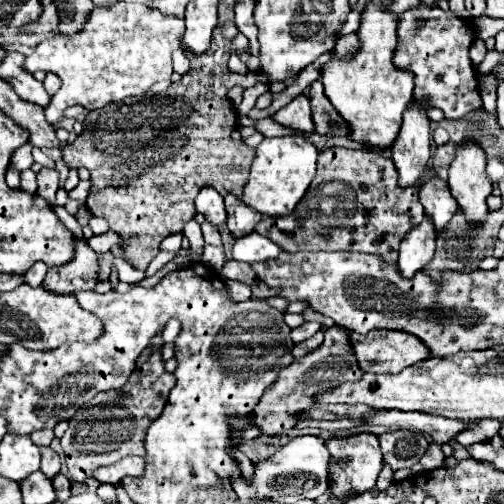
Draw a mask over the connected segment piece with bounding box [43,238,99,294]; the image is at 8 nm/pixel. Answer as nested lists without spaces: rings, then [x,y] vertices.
[[[75,238],[73,260],[61,266],[49,266],[43,284],[51,292],[75,294],[81,290],[93,290],[97,280],[97,254],[89,248],[87,240]]]

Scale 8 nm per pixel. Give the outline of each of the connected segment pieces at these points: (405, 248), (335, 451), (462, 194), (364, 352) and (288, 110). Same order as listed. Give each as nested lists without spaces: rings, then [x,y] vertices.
[[[423,220],[419,228],[413,228],[399,248],[399,274],[403,278],[413,278],[419,270],[427,268],[435,254],[435,228],[431,228],[431,220]]]
[[[363,432],[363,434],[343,436],[343,438],[333,436],[327,440],[327,448],[331,448],[331,456],[335,456],[335,468],[331,468],[331,472],[335,472],[335,484],[331,486],[333,496],[343,496],[349,490],[355,490],[361,494],[375,486],[375,480],[383,466],[381,446],[379,446],[379,438],[375,434]]]
[[[465,142],[449,166],[449,188],[469,224],[481,226],[487,220],[487,198],[491,182],[485,174],[485,152],[475,142]]]
[[[347,330],[347,336],[351,340],[353,354],[355,354],[355,358],[357,358],[357,362],[359,362],[363,372],[399,374],[407,366],[429,358],[429,348],[419,338],[415,338],[409,332],[401,332],[401,330],[371,330],[367,334],[359,334],[359,332],[353,332],[353,330]]]
[[[305,94],[295,96],[287,106],[283,106],[275,116],[275,122],[281,126],[297,128],[303,132],[313,132],[313,120],[311,120],[311,108],[309,108],[309,98]]]

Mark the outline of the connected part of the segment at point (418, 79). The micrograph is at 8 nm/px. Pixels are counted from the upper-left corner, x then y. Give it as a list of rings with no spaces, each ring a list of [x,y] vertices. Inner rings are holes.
[[[419,4],[399,16],[397,36],[399,48],[395,50],[393,64],[415,72],[415,98],[427,98],[429,104],[441,108],[447,118],[463,118],[483,106],[477,72],[469,58],[469,46],[475,40],[469,20],[457,18],[451,10],[441,10],[435,4]]]

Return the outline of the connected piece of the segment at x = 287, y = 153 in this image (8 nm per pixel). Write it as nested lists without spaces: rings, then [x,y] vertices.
[[[297,136],[265,138],[257,146],[257,154],[251,164],[253,168],[243,188],[243,202],[267,216],[285,216],[287,212],[293,212],[295,204],[303,198],[305,190],[315,178],[317,156],[319,156],[317,148],[309,144],[305,138]]]

